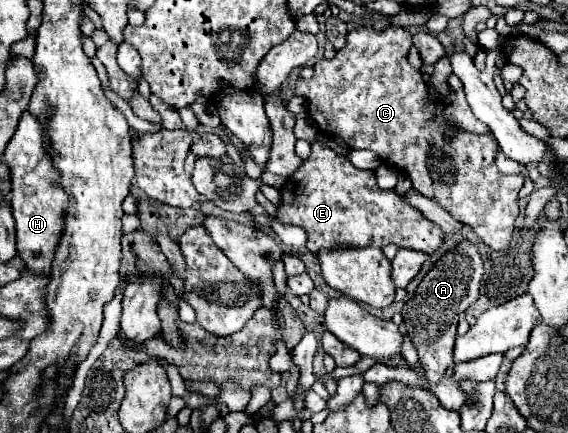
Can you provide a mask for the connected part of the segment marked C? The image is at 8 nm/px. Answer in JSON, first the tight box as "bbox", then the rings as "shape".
{"bbox":[296,28,524,250],"shape":[[[354,28],[352,32],[348,32],[346,36],[346,46],[342,50],[338,50],[338,54],[332,58],[332,60],[320,60],[316,66],[314,66],[314,78],[312,80],[298,80],[298,86],[296,86],[296,94],[302,94],[306,100],[308,100],[308,114],[310,118],[316,122],[320,134],[334,134],[334,136],[340,136],[352,150],[372,150],[376,152],[382,162],[386,164],[392,164],[396,166],[398,170],[404,170],[406,174],[410,174],[410,180],[412,180],[412,186],[424,194],[426,198],[434,198],[444,210],[448,210],[454,218],[458,218],[458,222],[462,224],[468,224],[476,234],[478,238],[482,238],[482,242],[486,246],[490,246],[492,250],[506,250],[512,242],[512,232],[514,232],[514,220],[518,216],[518,190],[522,188],[524,184],[524,174],[502,174],[498,168],[496,168],[496,154],[500,152],[500,146],[496,142],[496,138],[492,134],[470,134],[470,132],[458,132],[456,138],[452,138],[452,142],[444,142],[442,134],[444,130],[448,128],[444,118],[442,118],[442,102],[426,102],[426,94],[428,94],[428,88],[426,88],[426,82],[422,82],[422,74],[410,66],[408,62],[408,48],[412,46],[412,36],[410,32],[406,32],[404,28],[386,28],[382,32],[374,30],[374,28]]]}

